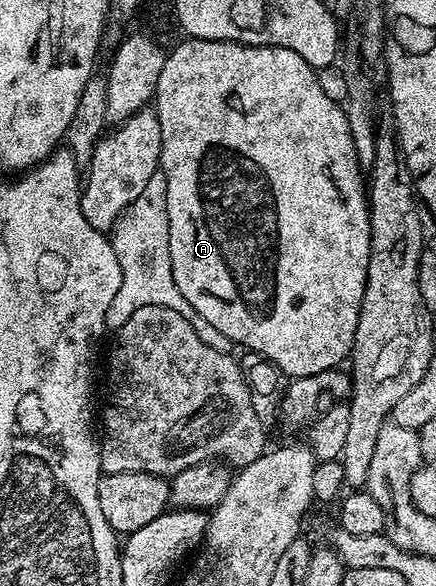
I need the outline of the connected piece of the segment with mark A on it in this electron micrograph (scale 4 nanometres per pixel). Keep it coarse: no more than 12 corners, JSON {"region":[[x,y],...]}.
{"region":[[187,38],[171,275],[288,378],[350,359],[371,207],[284,46]]}

